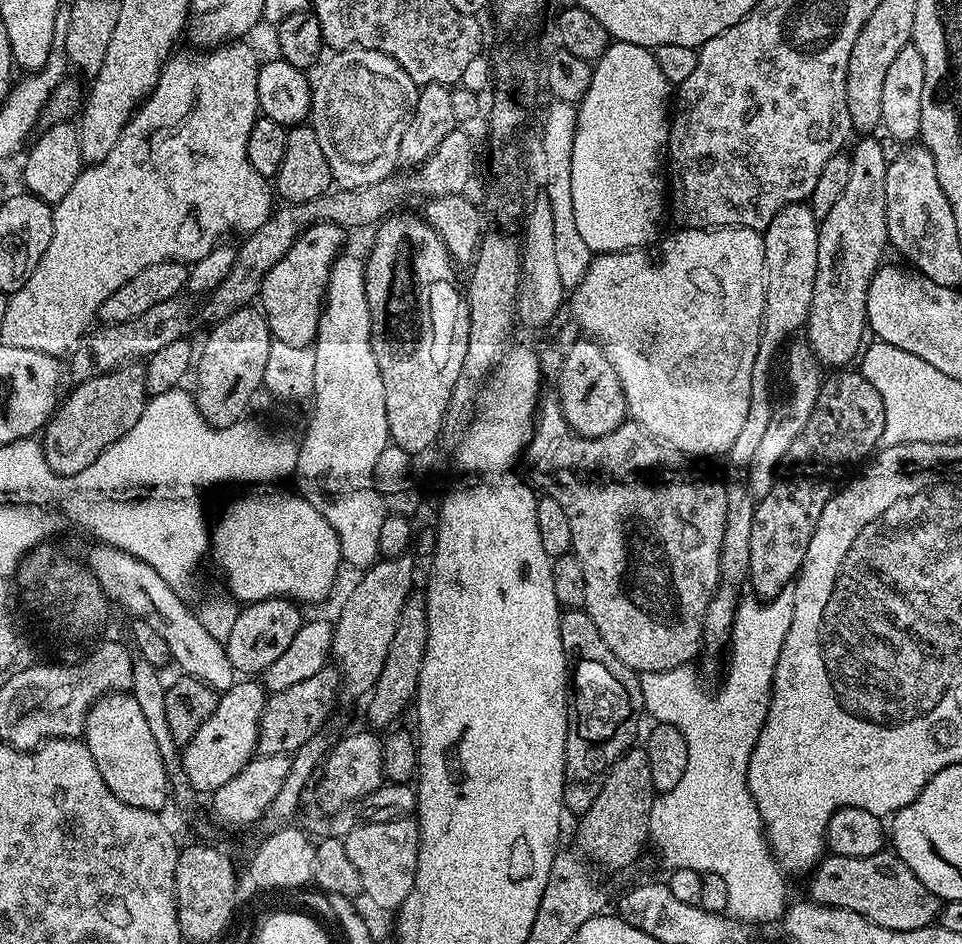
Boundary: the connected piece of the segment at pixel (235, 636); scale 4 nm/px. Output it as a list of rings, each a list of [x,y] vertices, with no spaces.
[[[273,598],[259,600],[256,604],[244,604],[236,613],[234,630],[226,642],[228,657],[233,668],[240,674],[262,674],[270,662],[286,654],[286,646],[294,642],[302,623],[301,609],[291,600]]]

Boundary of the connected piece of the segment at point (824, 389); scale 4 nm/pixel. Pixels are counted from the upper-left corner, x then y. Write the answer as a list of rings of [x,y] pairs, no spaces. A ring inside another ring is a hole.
[[[836,370],[831,375],[820,385],[818,402],[812,417],[801,427],[790,453],[791,459],[817,460],[820,464],[867,461],[881,447],[882,430],[886,426],[882,394],[878,394],[878,390],[866,382],[859,370]]]

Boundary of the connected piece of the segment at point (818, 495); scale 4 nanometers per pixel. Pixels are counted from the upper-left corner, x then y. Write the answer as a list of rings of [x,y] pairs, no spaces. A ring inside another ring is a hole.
[[[784,480],[776,484],[768,492],[765,500],[761,499],[753,514],[753,529],[750,530],[750,560],[747,579],[752,582],[751,591],[759,599],[773,600],[783,588],[795,581],[802,562],[806,558],[806,550],[810,546],[810,538],[818,526],[818,518],[822,518],[822,510],[828,499],[834,495],[820,480]]]

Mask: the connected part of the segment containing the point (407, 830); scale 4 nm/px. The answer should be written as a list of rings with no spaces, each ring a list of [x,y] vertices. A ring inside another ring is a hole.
[[[401,818],[390,822],[361,822],[343,837],[346,854],[358,870],[361,893],[376,908],[399,909],[400,903],[410,894],[418,866],[420,829],[412,818]]]

